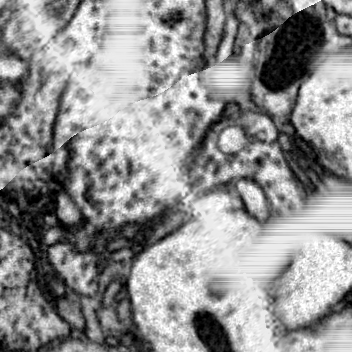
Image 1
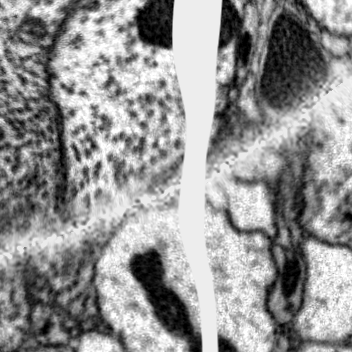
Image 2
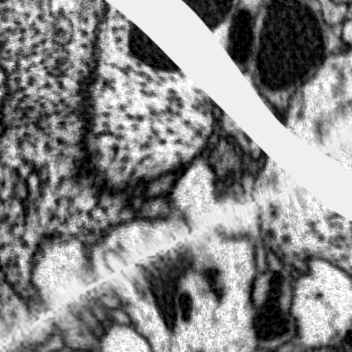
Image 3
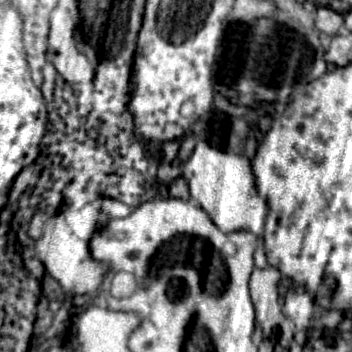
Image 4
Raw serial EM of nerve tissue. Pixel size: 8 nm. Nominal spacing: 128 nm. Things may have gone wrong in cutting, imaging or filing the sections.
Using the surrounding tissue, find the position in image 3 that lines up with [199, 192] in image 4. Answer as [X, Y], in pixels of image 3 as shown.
[186, 204]

